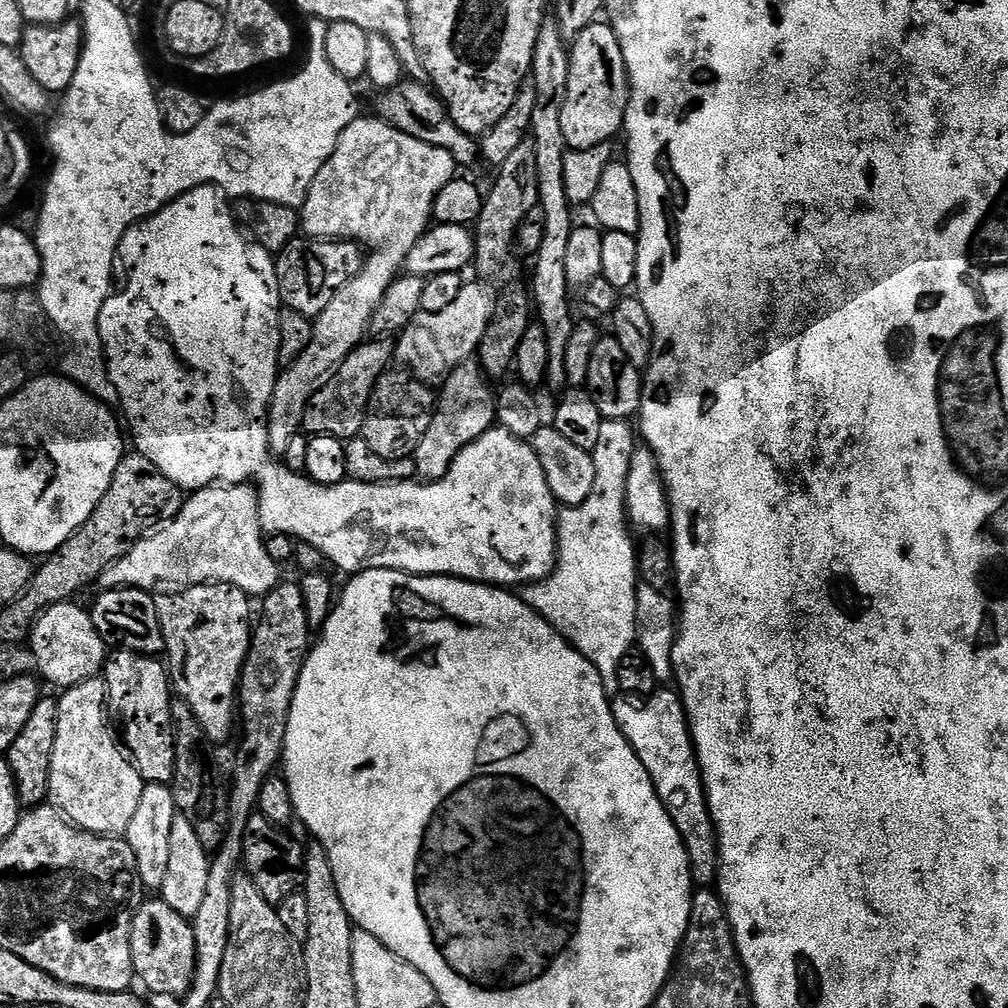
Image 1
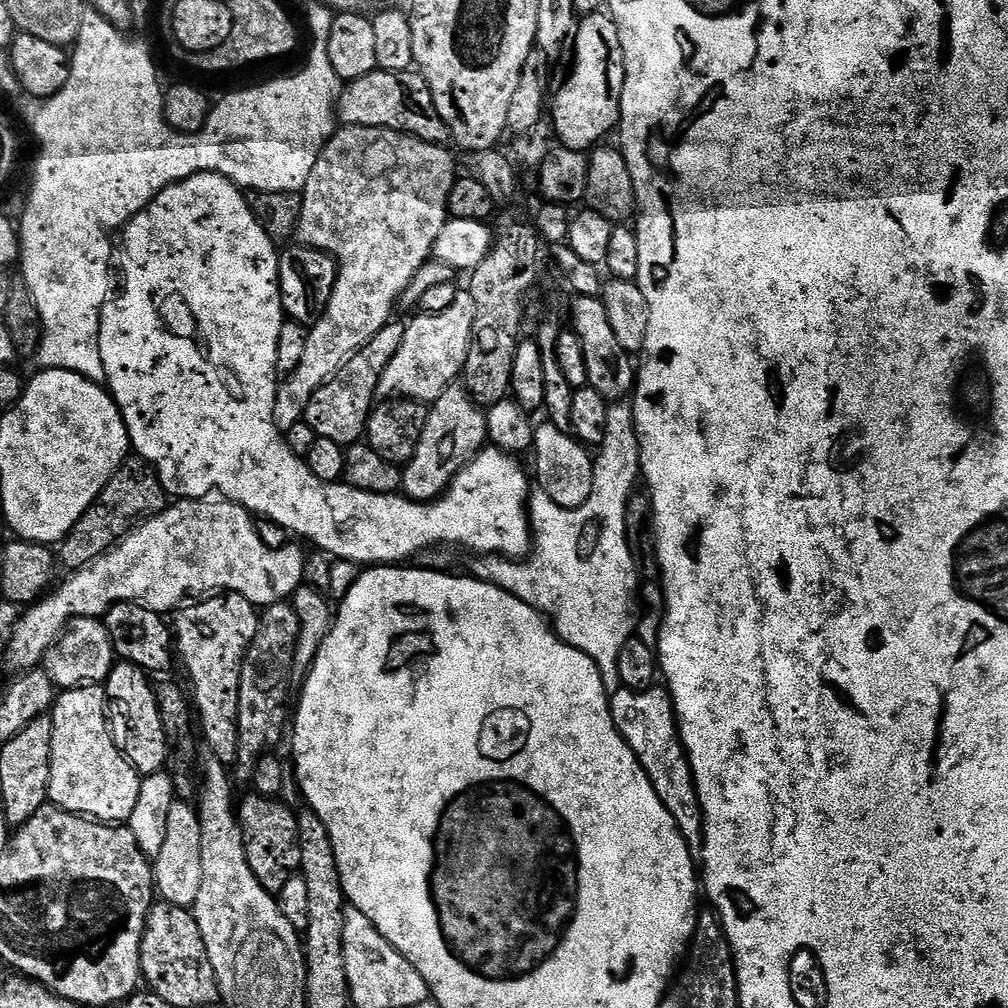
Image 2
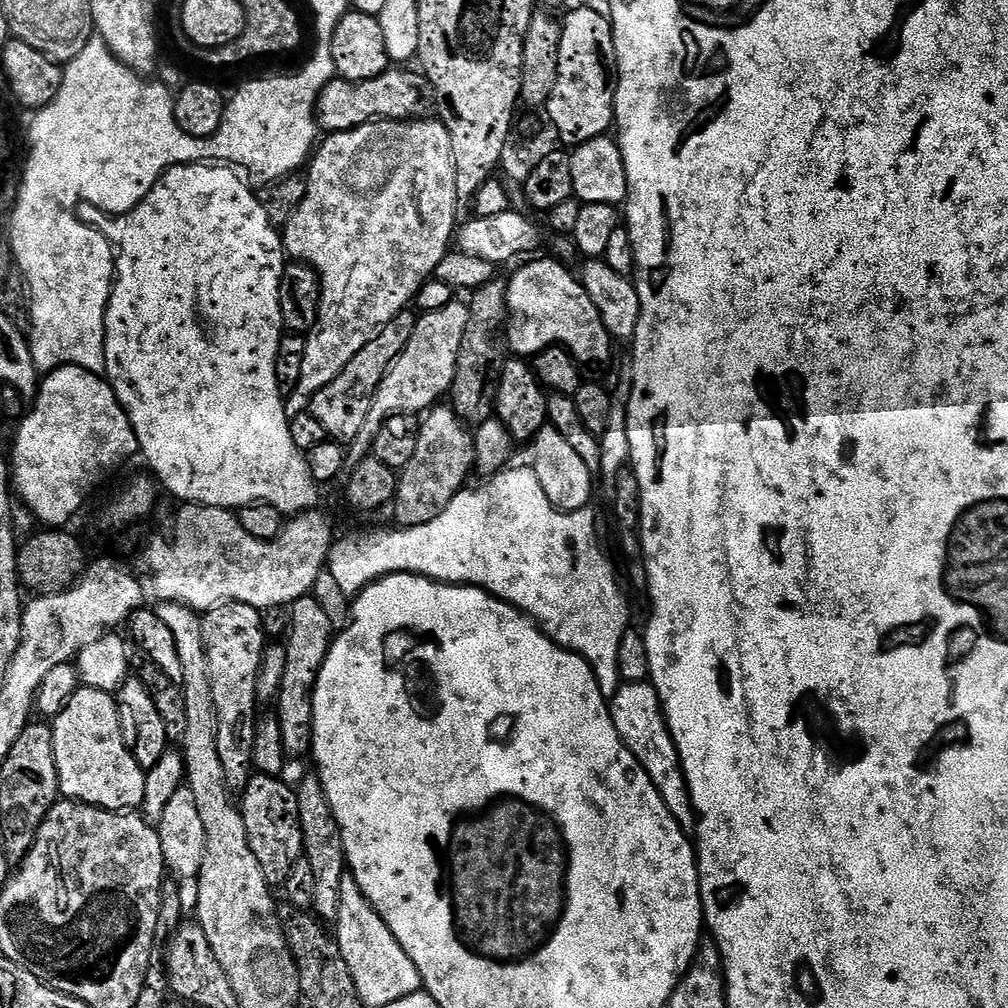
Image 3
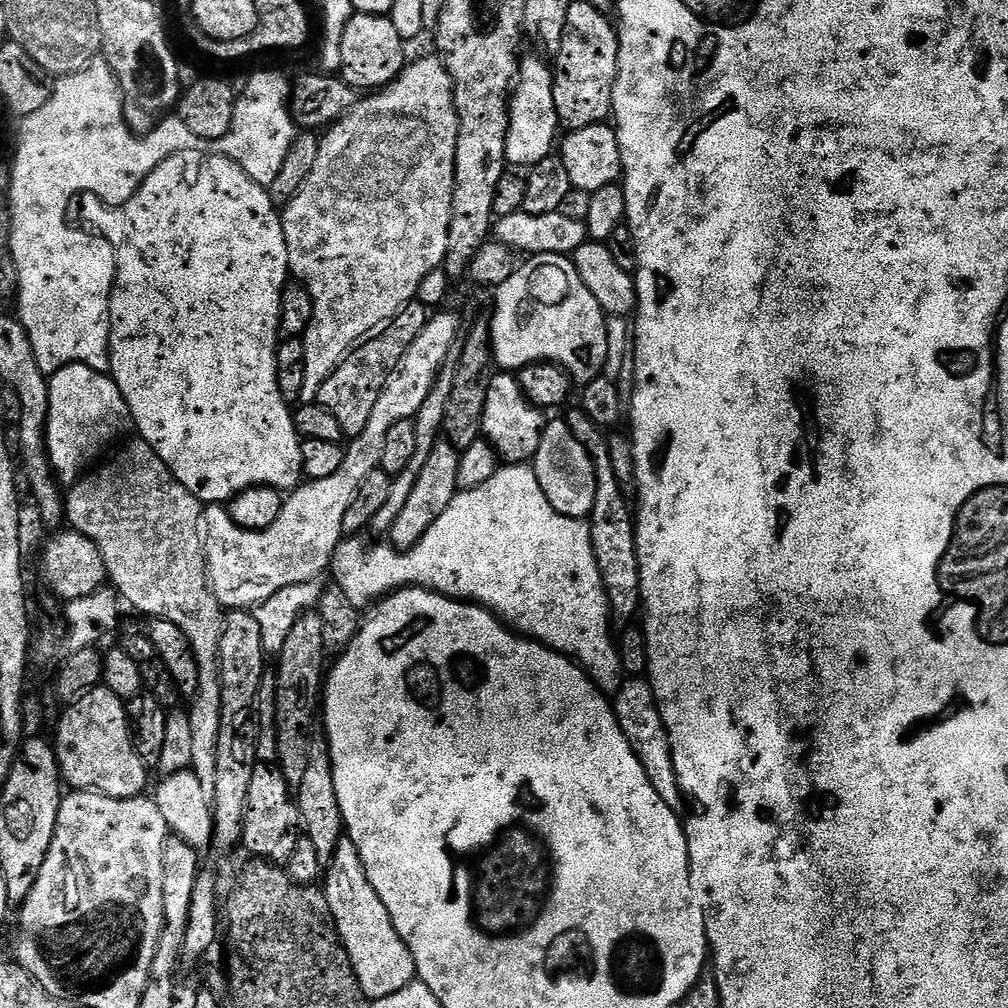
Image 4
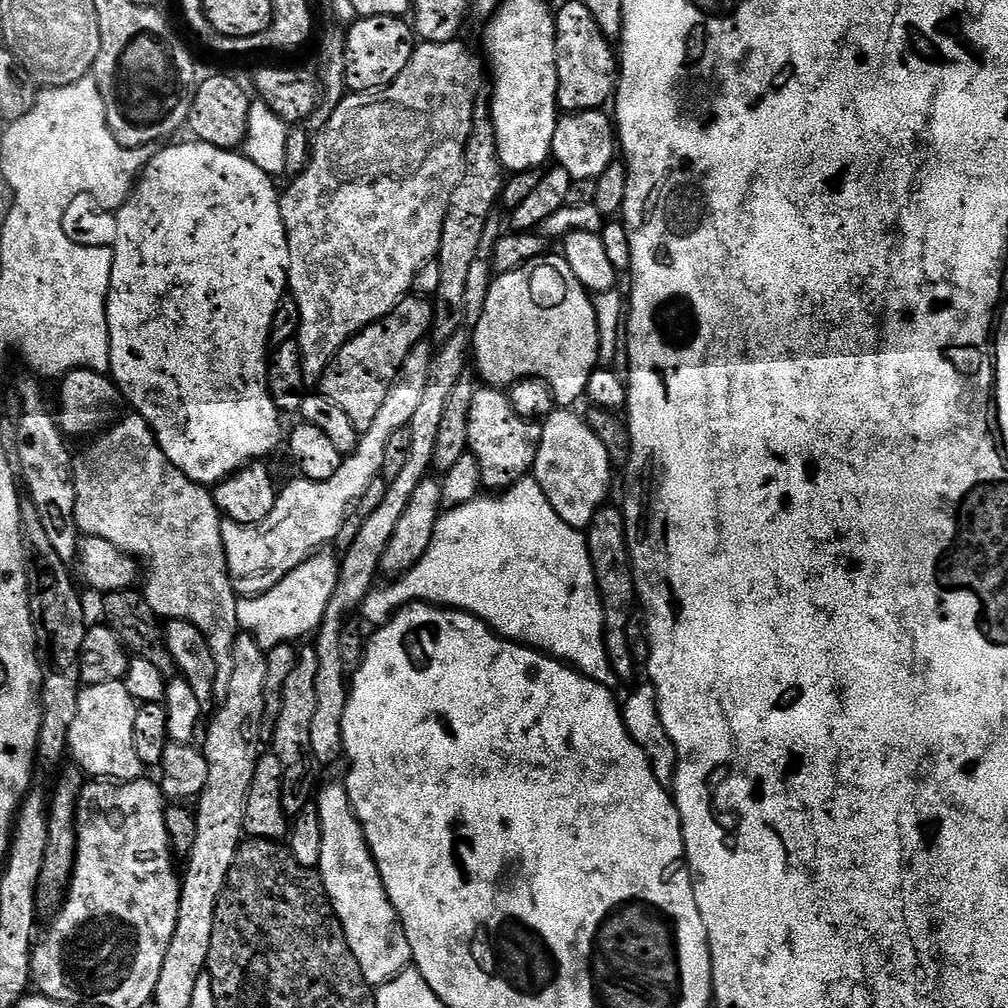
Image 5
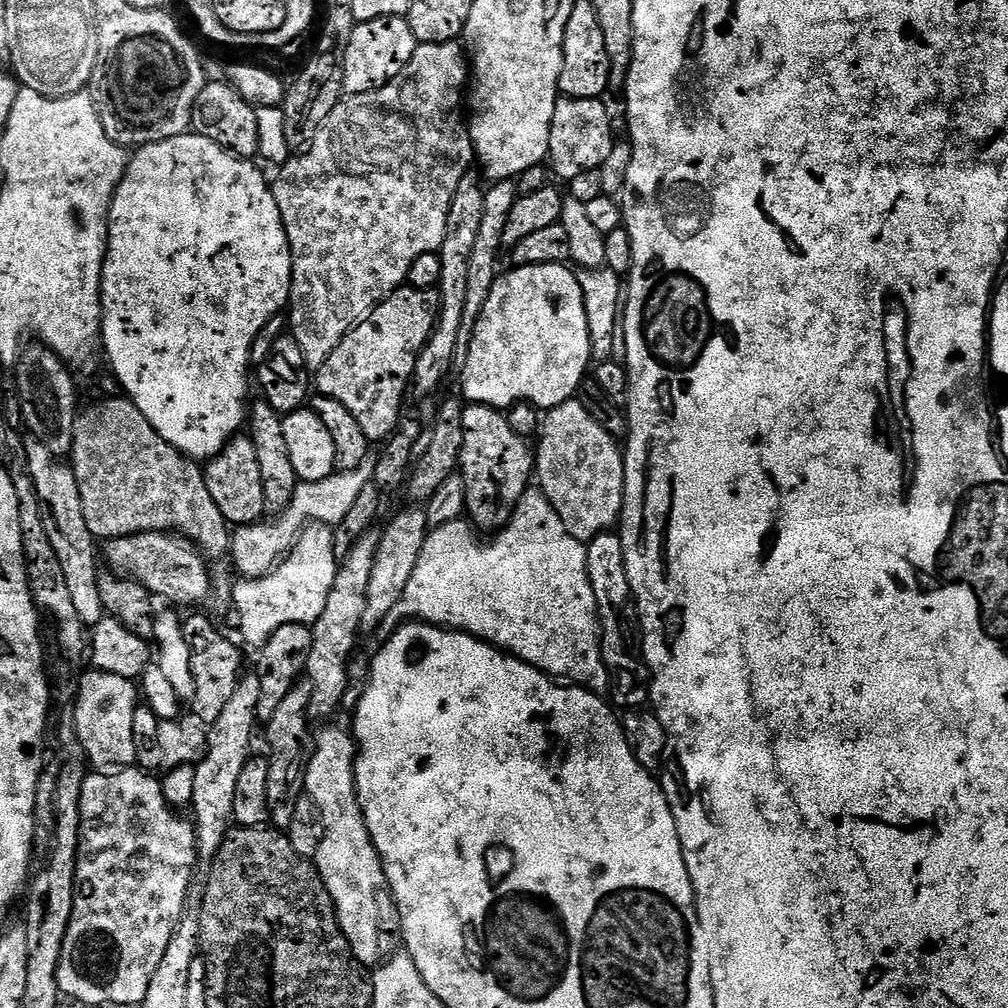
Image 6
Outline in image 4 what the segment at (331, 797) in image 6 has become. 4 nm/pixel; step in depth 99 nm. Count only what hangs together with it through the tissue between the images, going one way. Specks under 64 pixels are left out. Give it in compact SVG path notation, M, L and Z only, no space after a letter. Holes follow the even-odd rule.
M343 838L338 842L338 850L334 850L332 861L326 866L322 891L330 906L340 941L350 954L354 974L369 1001L398 994L398 990L417 979L414 958L402 942L398 930L394 930L394 922L386 906L382 906L382 898L378 898L374 886L370 886L370 878L366 878L362 858L352 840Z

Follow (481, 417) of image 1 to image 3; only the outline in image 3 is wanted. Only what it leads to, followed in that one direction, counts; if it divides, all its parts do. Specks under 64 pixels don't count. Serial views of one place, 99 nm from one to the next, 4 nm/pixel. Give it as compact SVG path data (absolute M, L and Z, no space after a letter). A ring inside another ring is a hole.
M450 406L429 408L420 420L418 446L414 455L398 472L396 498L390 505L390 512L396 515L395 523L401 528L409 528L423 526L438 518L438 514L454 502L457 494L464 491L469 483L468 475L473 475L475 467L473 429L460 420Z

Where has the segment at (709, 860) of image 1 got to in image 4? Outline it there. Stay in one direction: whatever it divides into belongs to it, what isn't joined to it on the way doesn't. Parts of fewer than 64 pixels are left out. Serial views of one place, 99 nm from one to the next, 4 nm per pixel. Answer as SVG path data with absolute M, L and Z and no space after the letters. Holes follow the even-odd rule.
M644 678L625 679L619 692L614 697L614 707L618 726L622 726L622 734L626 734L626 742L630 742L630 750L642 762L642 770L646 770L646 778L650 778L650 786L658 790L658 798L670 806L670 810L679 813L686 801L685 793L680 790L680 783L674 770L674 758L668 741L668 731L660 717L660 706L651 683Z

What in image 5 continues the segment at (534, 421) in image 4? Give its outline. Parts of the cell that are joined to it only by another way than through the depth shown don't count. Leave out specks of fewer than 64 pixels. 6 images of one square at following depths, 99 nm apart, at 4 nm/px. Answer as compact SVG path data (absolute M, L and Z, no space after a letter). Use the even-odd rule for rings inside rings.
M496 386L477 387L470 406L470 438L468 450L478 458L482 470L482 485L489 493L499 494L514 486L535 469L538 446L542 442L542 427L531 420L518 418L507 395Z

